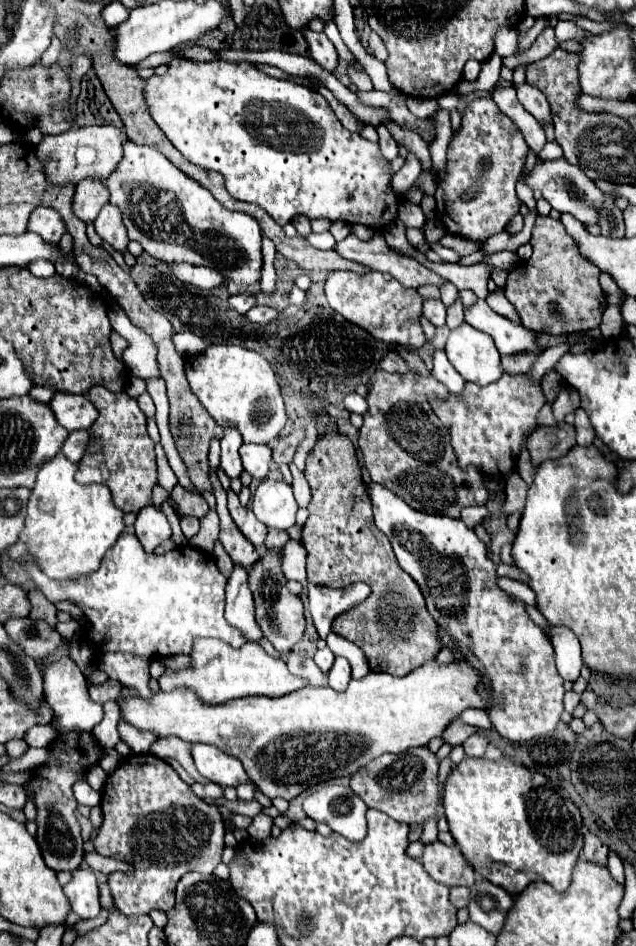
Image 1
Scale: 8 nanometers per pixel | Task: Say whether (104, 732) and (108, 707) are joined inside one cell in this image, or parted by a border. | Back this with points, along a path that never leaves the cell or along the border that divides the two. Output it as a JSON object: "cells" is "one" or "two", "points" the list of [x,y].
{"cells":"one","points":[[114,718]]}

